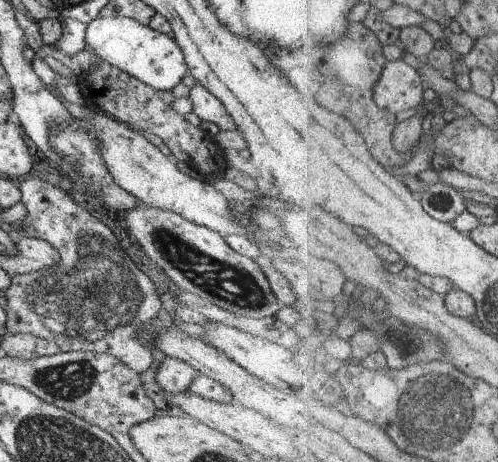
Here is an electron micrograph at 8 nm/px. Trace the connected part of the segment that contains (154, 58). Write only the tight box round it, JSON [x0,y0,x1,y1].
[84,17,187,91]

